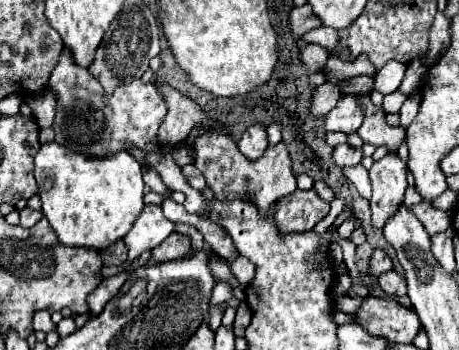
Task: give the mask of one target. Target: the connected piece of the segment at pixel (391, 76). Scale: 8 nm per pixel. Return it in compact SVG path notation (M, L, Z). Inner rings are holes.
M388 62L376 76L374 80L374 88L382 94L390 94L390 92L396 92L402 78L404 78L404 72L406 72L406 64L400 64L400 62Z

